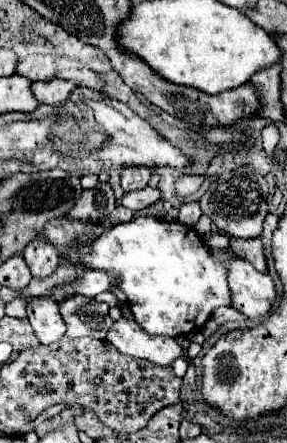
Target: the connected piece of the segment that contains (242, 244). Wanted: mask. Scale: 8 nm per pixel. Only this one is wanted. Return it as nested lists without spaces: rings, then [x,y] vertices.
[[[229,237],[229,247],[235,251],[235,255],[239,255],[241,259],[247,259],[259,271],[263,271],[263,273],[267,271],[261,239],[235,239],[235,237]]]

